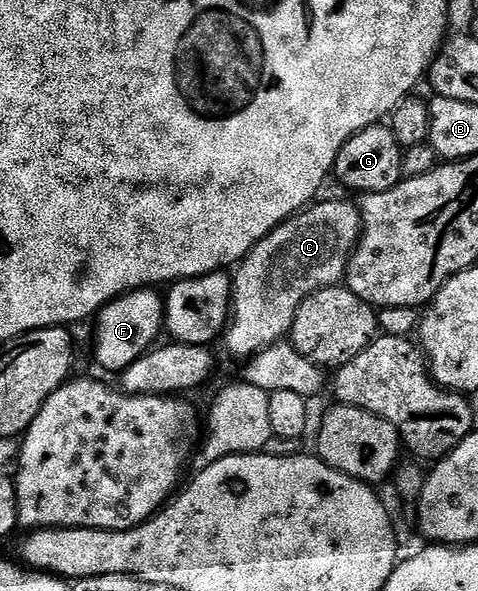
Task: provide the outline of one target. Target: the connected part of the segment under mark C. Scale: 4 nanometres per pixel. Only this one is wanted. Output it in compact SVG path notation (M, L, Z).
M330 199L327 203L323 201L315 202L313 205L301 210L298 214L293 215L291 219L285 219L275 231L271 231L261 239L258 244L253 247L252 250L246 254L245 259L241 263L237 264L236 270L232 275L232 282L234 285L234 298L232 300L232 318L224 332L224 340L226 339L226 347L235 355L236 358L242 359L241 361L249 360L250 356L258 355L265 347L271 347L273 343L279 342L283 337L289 336L292 325L294 324L294 318L298 312L298 306L305 301L309 295L314 291L319 291L325 287L339 286L345 280L346 270L350 264L350 258L354 252L355 247L358 245L358 239L362 236L362 219L358 215L358 208L353 202L341 203L338 199Z

